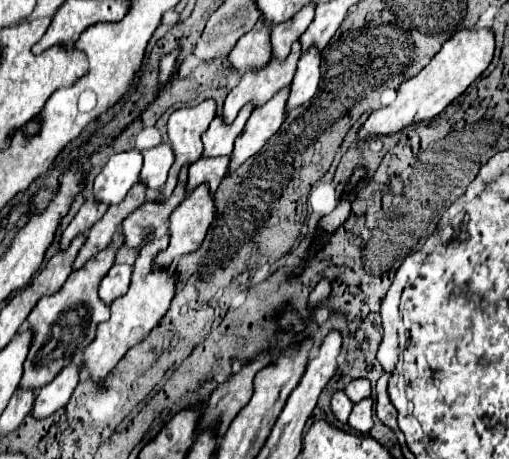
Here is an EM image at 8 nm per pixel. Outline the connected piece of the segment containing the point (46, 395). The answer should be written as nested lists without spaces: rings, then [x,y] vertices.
[[[71,362],[67,364],[55,378],[53,382],[49,382],[47,386],[43,386],[39,392],[37,392],[37,398],[35,398],[35,406],[33,406],[33,416],[35,418],[47,418],[51,416],[53,412],[57,412],[59,408],[63,408],[75,386],[79,384],[81,380],[81,362]]]

